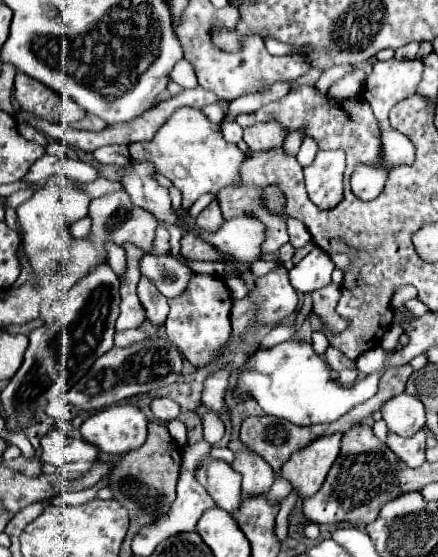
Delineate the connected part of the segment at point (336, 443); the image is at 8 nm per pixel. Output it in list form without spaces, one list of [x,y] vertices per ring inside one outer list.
[[[342,434],[322,436],[302,452],[292,454],[290,460],[282,466],[282,476],[288,478],[300,498],[314,496],[314,492],[322,488],[326,474],[340,452],[340,438]]]

